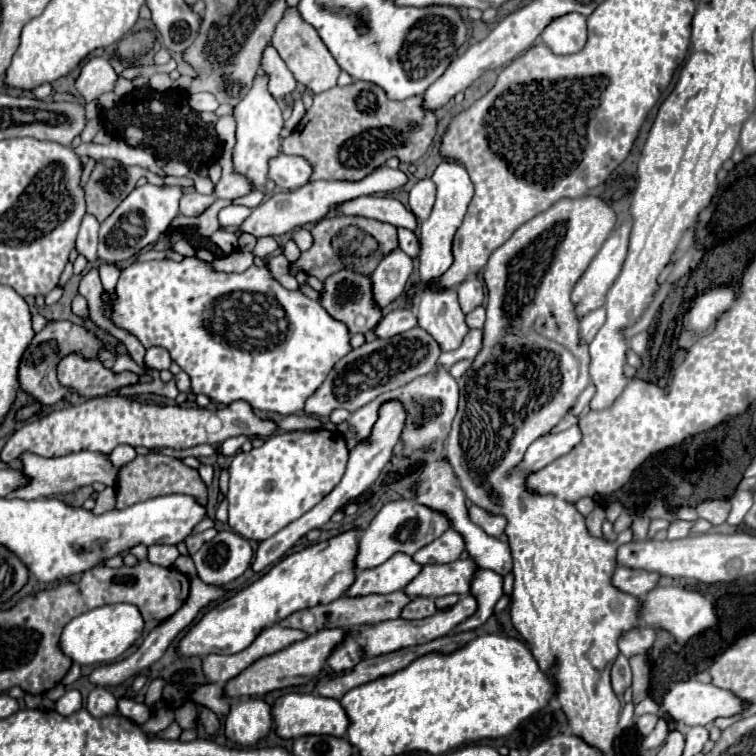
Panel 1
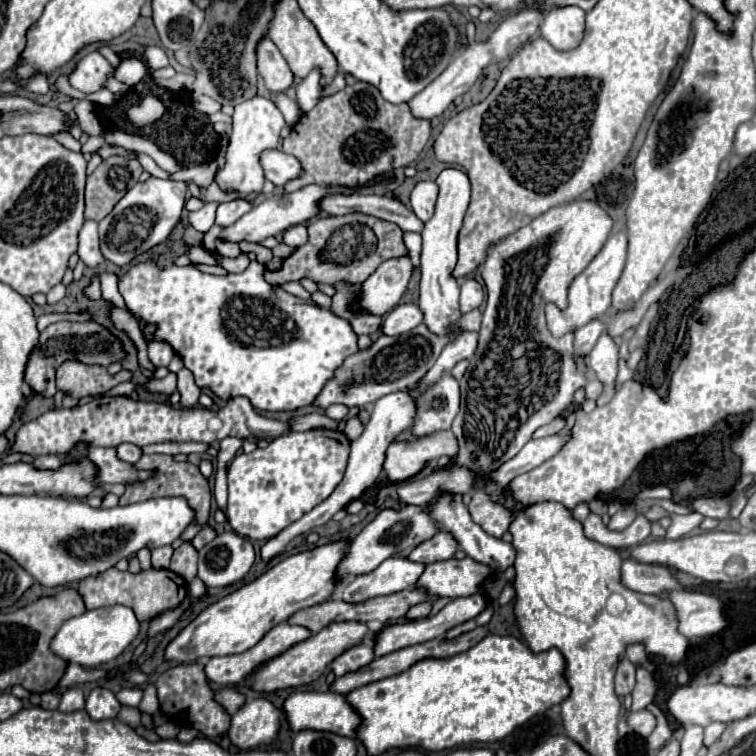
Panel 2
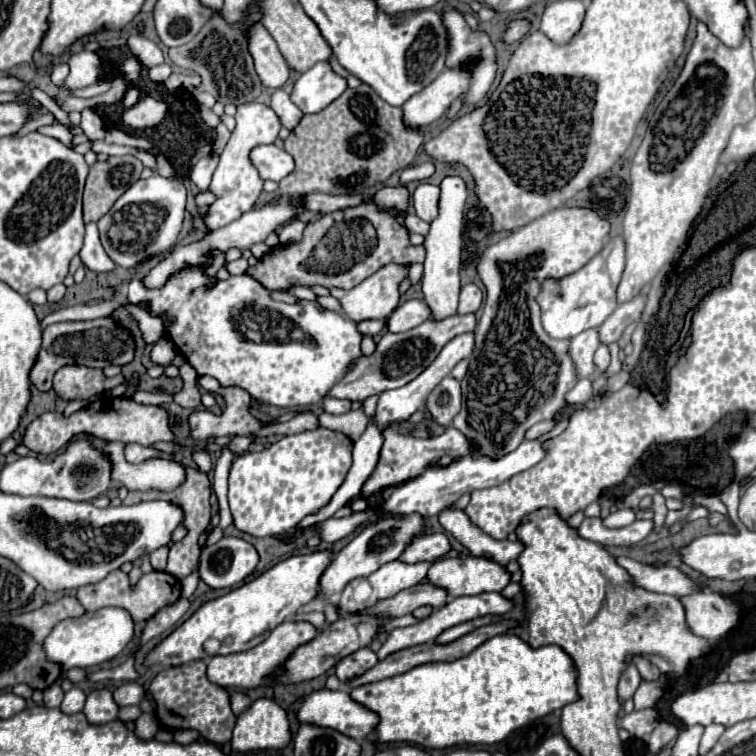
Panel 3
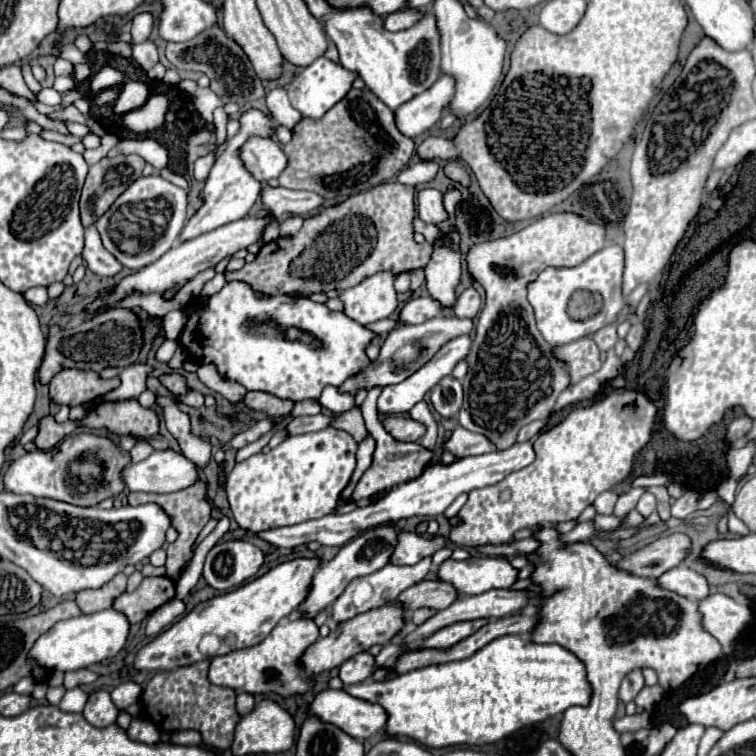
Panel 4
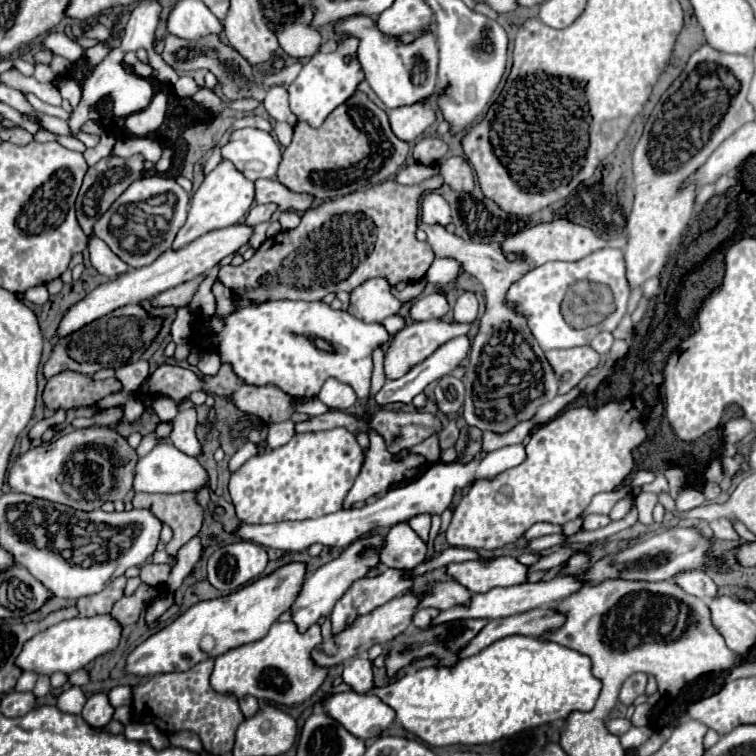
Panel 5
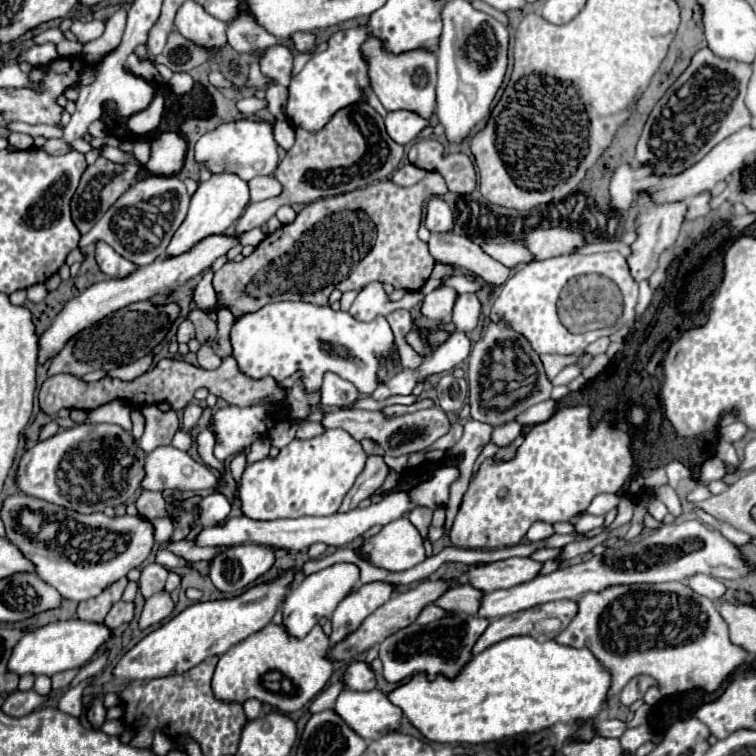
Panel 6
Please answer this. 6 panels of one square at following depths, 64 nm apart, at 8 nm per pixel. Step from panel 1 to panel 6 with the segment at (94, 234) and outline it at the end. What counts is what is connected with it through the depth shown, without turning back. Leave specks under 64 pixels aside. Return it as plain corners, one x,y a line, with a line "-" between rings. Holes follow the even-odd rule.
96,242
96,264
104,274
112,278
124,278
132,270
136,270
132,262
128,262
126,258
120,258
120,254
116,254
106,242

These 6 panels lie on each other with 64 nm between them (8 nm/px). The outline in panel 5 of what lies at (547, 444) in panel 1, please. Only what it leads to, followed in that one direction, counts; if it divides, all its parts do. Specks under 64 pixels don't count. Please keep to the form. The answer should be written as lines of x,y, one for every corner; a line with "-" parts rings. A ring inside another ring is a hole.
516,444
516,446
504,446
486,456
476,456
470,462
452,462
452,464
436,462
426,470
426,474
422,474
414,482
406,486
390,488
386,494
382,494
372,504
366,504
362,508
338,510
336,514
328,514
324,518
310,518
304,522
278,522
278,524
264,524
264,526
240,524
236,536
242,540
252,540
262,546
280,548
280,550
306,550
314,542
320,542
324,546
346,548
348,544
352,544
354,540
358,540
360,536
372,530
386,530
418,514
442,514
452,504
456,488
464,490
478,480
494,480
498,474
514,466
520,466
524,460
526,460
526,448
524,444

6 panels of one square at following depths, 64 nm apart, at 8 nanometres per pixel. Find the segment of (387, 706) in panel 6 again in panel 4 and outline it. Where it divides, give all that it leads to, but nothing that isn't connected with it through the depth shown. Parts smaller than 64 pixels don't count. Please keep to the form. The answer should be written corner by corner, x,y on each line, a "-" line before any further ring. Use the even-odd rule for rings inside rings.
322,690
308,706
308,714
334,724
356,740
366,740
386,724
384,708
352,698
344,690

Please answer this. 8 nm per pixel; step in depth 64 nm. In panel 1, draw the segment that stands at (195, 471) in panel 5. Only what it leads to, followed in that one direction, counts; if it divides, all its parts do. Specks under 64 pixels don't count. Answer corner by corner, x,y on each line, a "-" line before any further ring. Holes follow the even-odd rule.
24,452
20,456
22,462
22,474
26,476
26,484
12,490
6,498
22,498
22,500
36,500
46,496
66,496
72,494
84,486
90,486
92,482
102,482
106,486
114,486
116,482
116,468
110,466
106,454
92,454
92,452
80,452
80,454
68,454
60,458
42,458
32,452

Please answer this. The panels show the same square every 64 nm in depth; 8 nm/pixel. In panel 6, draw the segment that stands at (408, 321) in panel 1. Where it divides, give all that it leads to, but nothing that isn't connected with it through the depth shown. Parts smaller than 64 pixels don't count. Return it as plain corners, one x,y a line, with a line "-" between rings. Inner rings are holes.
450,286
432,290
424,298
424,302
420,306
420,314
424,318
430,318
430,320
448,320
450,314
452,314
454,298
456,298
456,290
450,288

